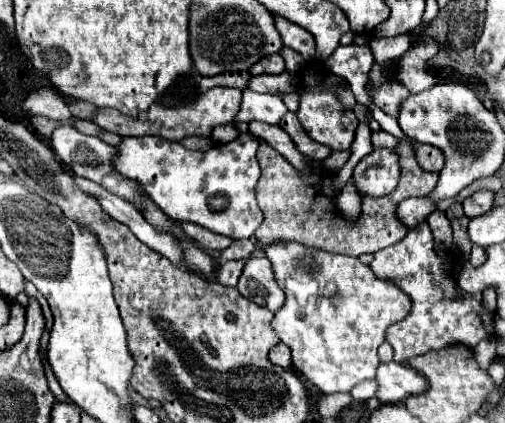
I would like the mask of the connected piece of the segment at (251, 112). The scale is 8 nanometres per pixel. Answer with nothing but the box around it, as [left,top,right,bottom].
[235,90,287,124]

